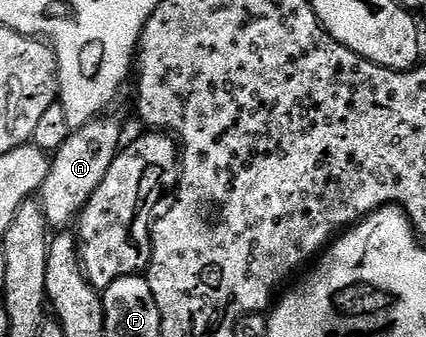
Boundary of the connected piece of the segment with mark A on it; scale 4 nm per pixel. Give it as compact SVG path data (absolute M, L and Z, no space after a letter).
M109 117L92 118L86 126L76 127L69 139L52 155L47 180L43 180L39 191L39 201L50 227L68 227L65 225L72 218L74 221L80 215L91 200L95 188L103 184L103 176L107 176L107 168L111 168L111 164L122 149L121 122L117 118Z

